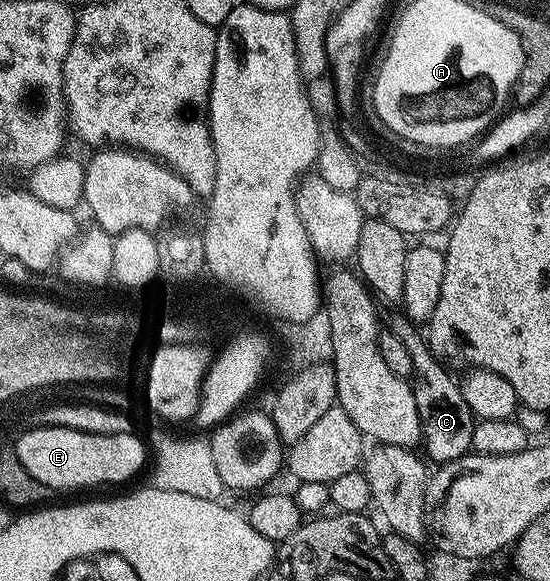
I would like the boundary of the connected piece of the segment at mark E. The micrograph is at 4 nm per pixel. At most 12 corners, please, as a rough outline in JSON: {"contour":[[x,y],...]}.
{"contour":[[39,427],[17,460],[50,492],[125,483],[145,467],[137,433]]}

